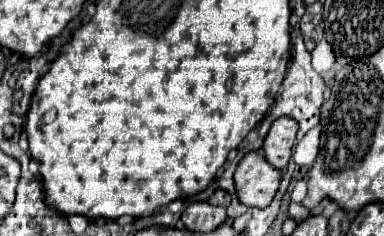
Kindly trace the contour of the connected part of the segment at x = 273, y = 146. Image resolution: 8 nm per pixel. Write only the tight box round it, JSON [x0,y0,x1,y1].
[262,117,298,171]

